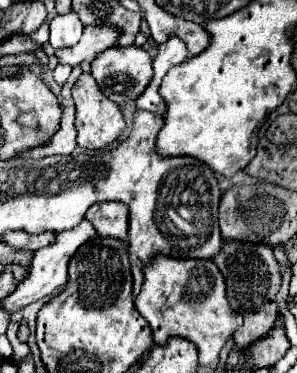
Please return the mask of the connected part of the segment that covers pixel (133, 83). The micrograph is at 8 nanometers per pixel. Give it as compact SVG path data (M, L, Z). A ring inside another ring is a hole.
M129 46L129 48L107 48L103 50L93 62L93 78L97 80L101 92L113 100L115 104L123 106L129 100L137 100L137 96L145 90L145 84L149 84L149 76L153 76L153 68L151 68L151 56L137 46ZM123 74L123 78L119 76Z

